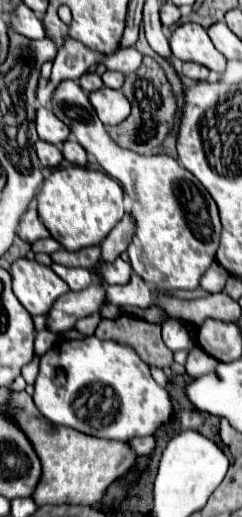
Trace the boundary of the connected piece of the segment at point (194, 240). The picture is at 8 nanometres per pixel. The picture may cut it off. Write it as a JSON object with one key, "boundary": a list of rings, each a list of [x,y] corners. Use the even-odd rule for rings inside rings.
{"boundary":[[[64,80],[56,88],[54,98],[52,98],[52,110],[70,128],[70,132],[72,132],[72,136],[76,136],[78,144],[98,160],[98,164],[104,168],[104,172],[108,176],[112,176],[114,180],[118,180],[122,184],[126,194],[130,194],[130,200],[132,200],[130,216],[134,218],[136,232],[134,232],[134,238],[128,246],[128,256],[130,256],[130,264],[132,264],[134,272],[144,282],[148,282],[148,286],[154,286],[158,290],[166,290],[166,292],[196,290],[200,276],[214,262],[216,250],[220,244],[218,208],[216,208],[214,200],[210,198],[210,194],[206,192],[206,188],[182,164],[178,164],[170,156],[142,156],[142,154],[136,154],[136,152],[130,152],[130,150],[118,146],[110,138],[108,126],[104,126],[98,120],[94,106],[88,100],[88,94],[80,88],[78,82]]]}

